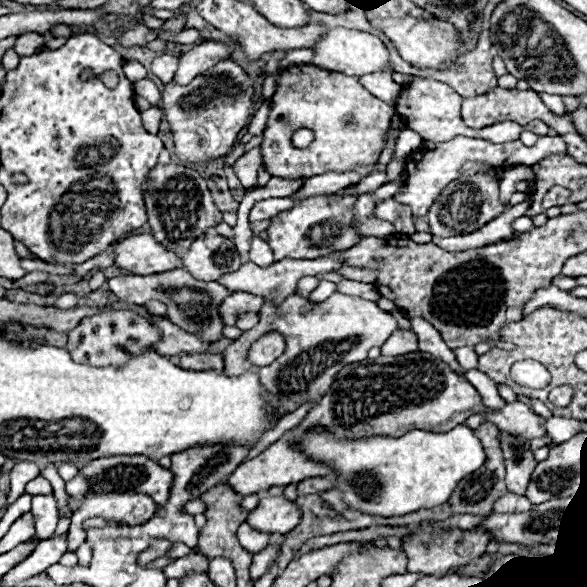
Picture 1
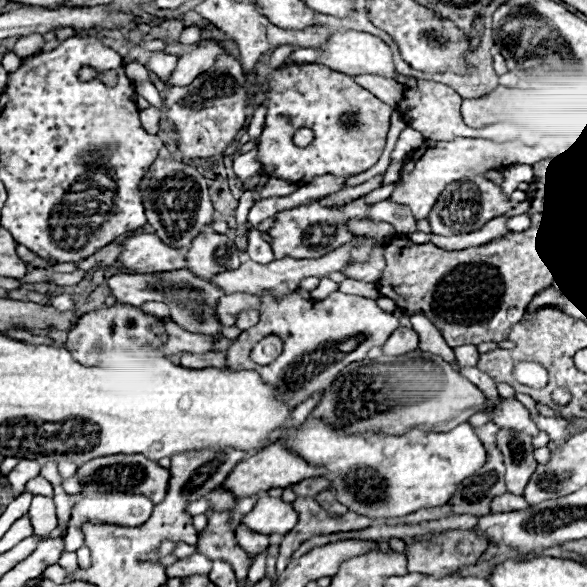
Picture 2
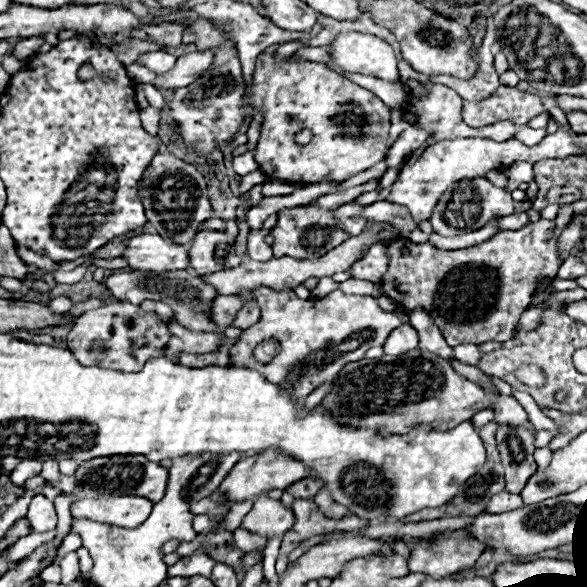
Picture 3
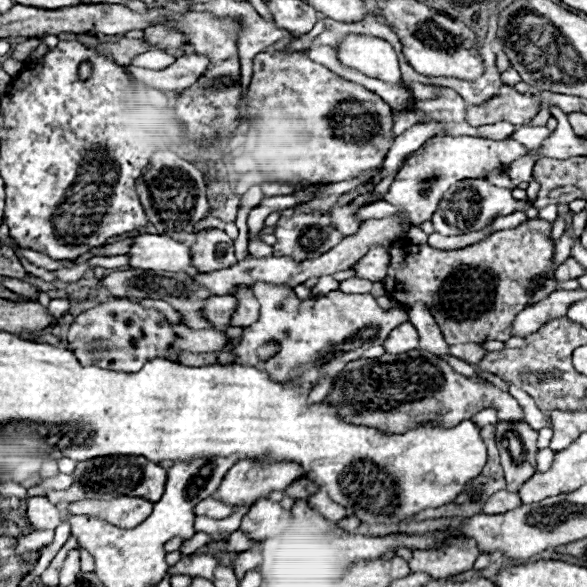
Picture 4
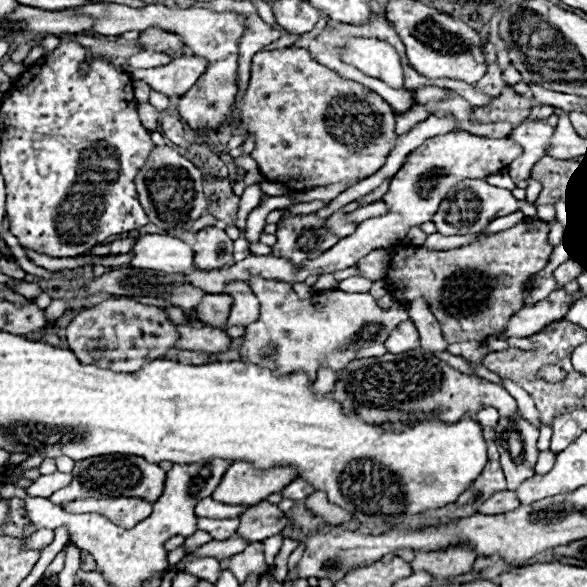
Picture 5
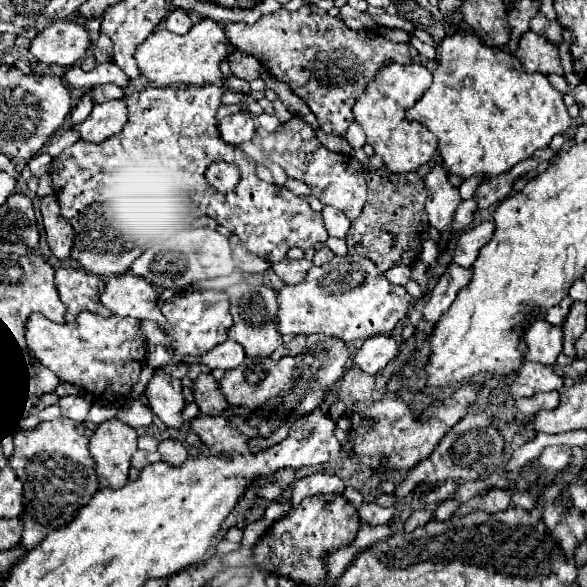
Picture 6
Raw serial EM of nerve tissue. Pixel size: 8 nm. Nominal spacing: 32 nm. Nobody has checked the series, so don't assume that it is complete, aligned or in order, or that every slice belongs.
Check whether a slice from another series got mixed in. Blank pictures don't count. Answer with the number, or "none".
6

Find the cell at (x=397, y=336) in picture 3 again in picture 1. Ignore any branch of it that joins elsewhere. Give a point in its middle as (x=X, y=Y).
(x=404, y=342)

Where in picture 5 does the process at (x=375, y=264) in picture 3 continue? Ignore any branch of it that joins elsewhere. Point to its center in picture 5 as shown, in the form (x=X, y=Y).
(x=373, y=267)

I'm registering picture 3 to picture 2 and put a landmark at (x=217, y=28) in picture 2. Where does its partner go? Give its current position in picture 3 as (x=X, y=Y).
(x=217, y=28)

